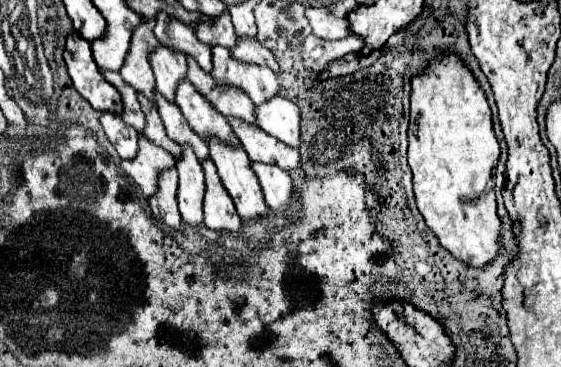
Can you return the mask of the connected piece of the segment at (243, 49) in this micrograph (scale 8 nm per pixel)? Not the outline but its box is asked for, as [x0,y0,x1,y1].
[232,38,280,74]

